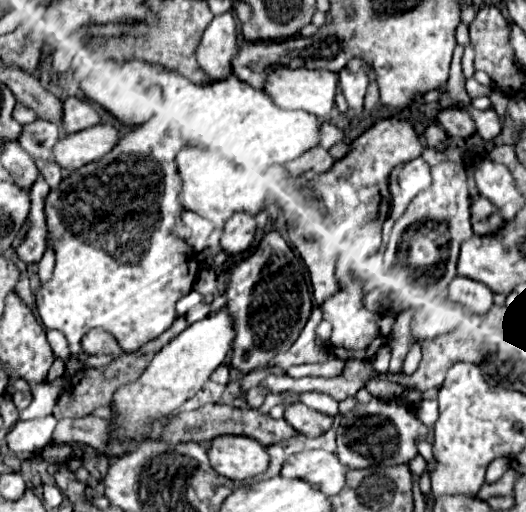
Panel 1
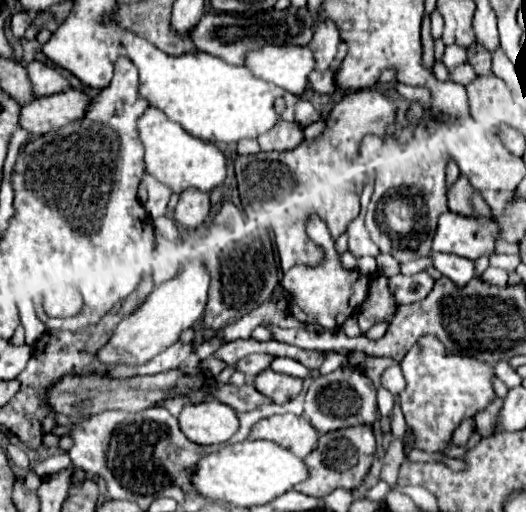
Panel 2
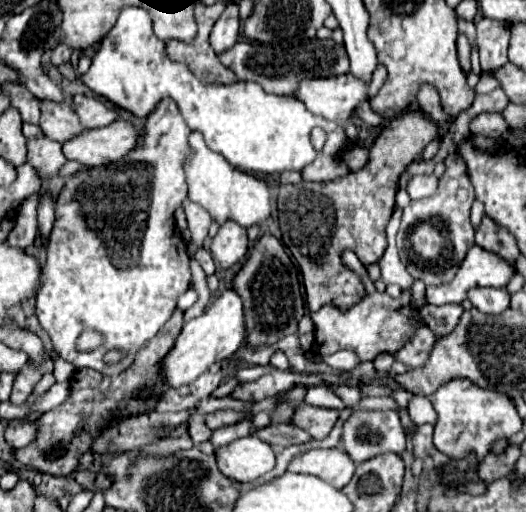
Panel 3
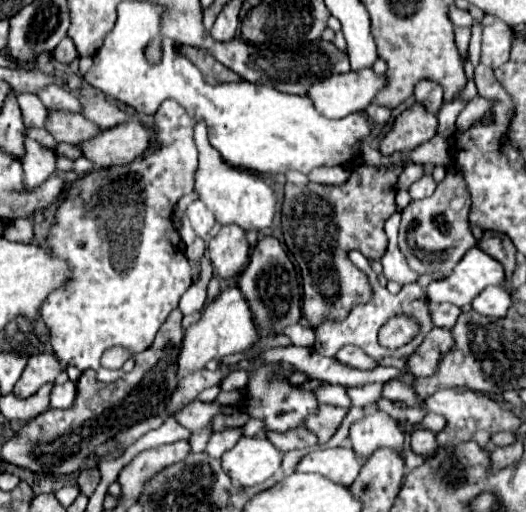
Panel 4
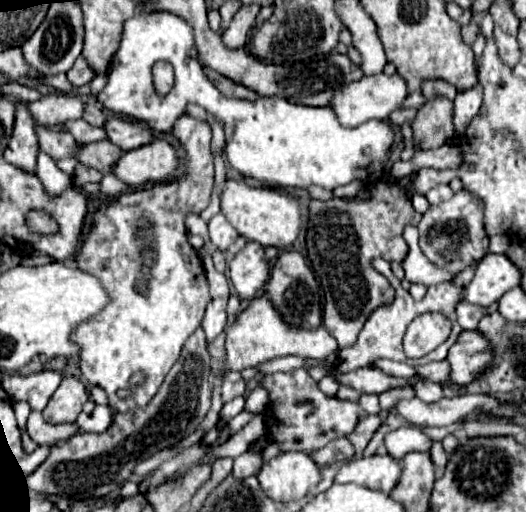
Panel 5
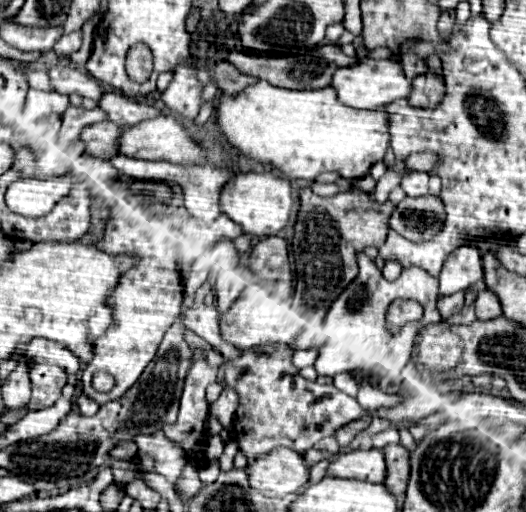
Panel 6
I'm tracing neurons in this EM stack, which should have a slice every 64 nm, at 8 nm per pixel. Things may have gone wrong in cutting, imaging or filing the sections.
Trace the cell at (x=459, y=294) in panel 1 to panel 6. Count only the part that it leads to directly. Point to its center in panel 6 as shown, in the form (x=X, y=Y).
(x=487, y=307)

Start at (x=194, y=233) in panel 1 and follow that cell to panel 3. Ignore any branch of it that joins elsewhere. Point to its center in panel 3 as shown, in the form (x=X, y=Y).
(x=199, y=222)

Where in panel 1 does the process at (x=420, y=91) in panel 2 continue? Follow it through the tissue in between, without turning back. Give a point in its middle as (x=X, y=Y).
(x=456, y=124)

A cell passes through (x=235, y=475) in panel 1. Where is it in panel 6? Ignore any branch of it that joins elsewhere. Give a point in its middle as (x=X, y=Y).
(x=282, y=473)

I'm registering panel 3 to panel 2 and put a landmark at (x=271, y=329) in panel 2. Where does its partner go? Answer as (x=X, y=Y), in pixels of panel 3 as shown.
(x=300, y=362)

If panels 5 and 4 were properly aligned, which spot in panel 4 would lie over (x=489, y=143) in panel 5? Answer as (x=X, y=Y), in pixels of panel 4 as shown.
(x=475, y=141)

